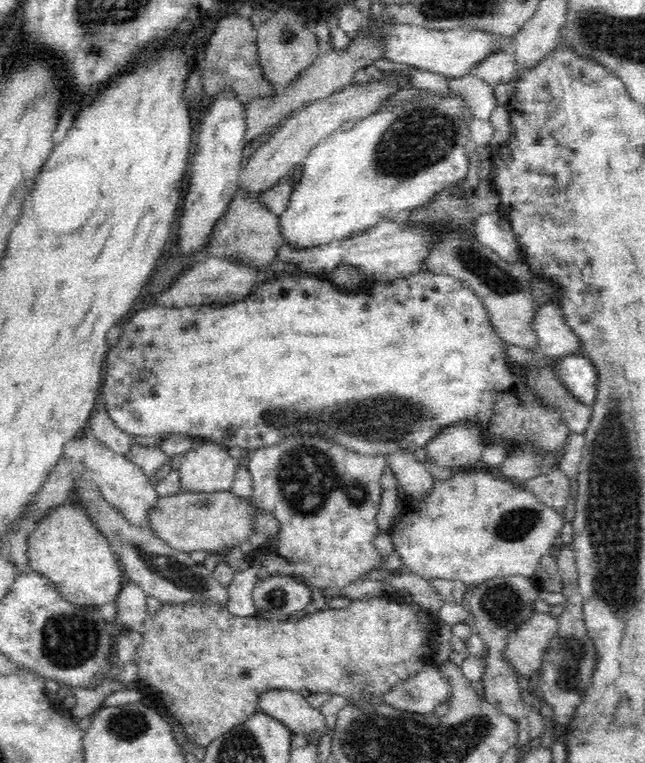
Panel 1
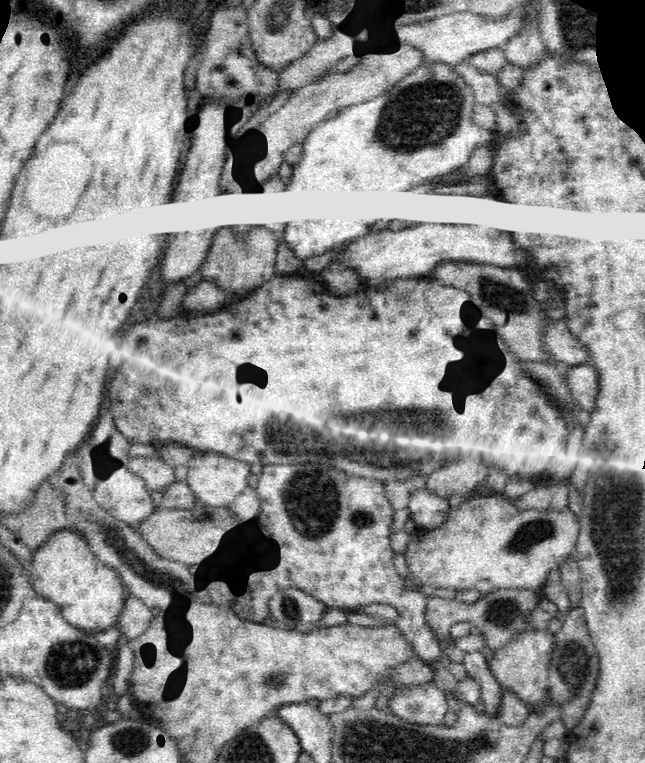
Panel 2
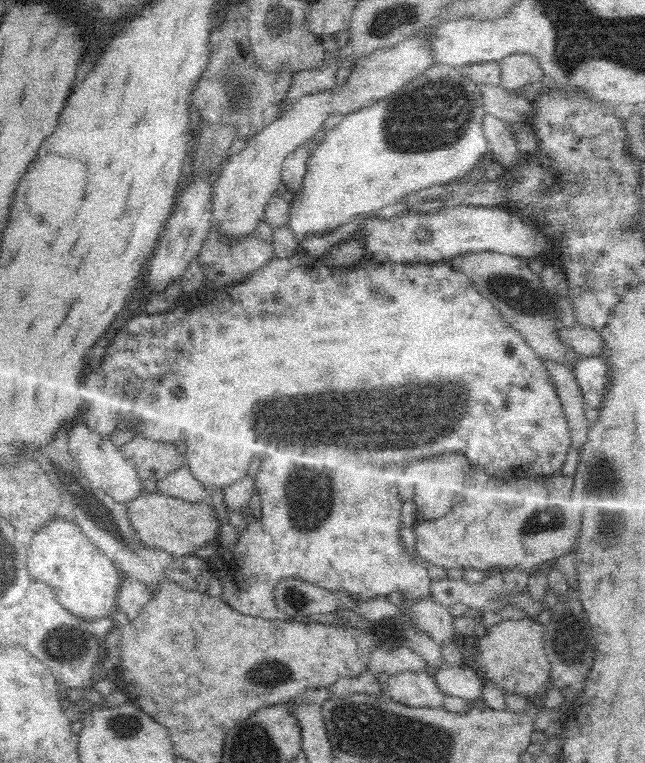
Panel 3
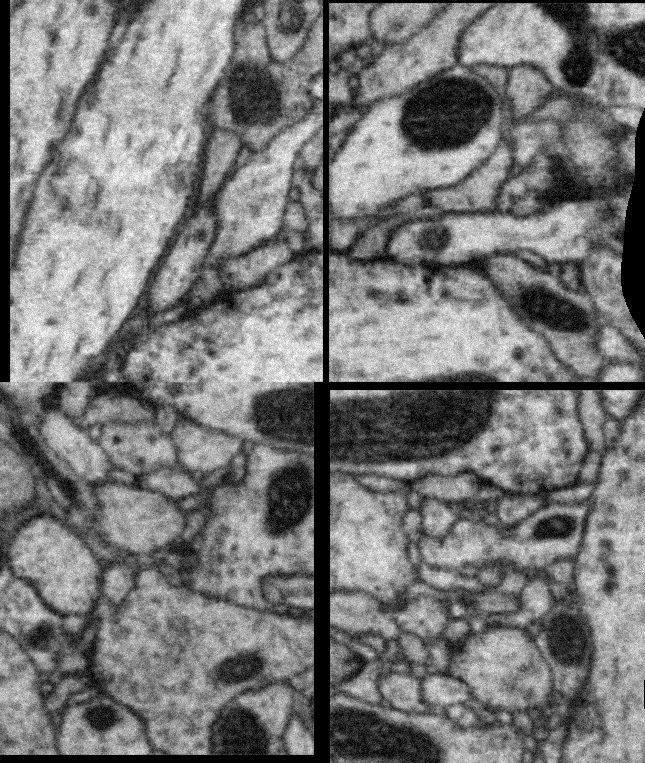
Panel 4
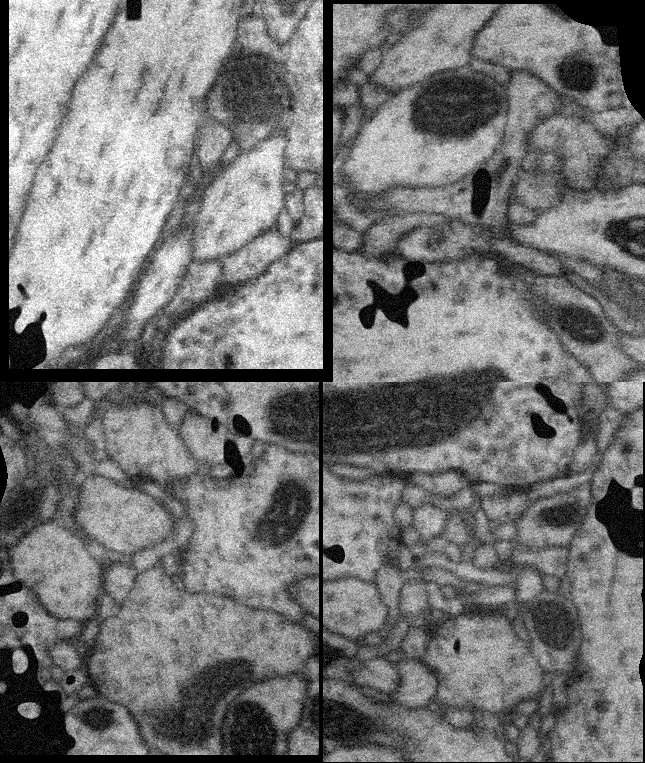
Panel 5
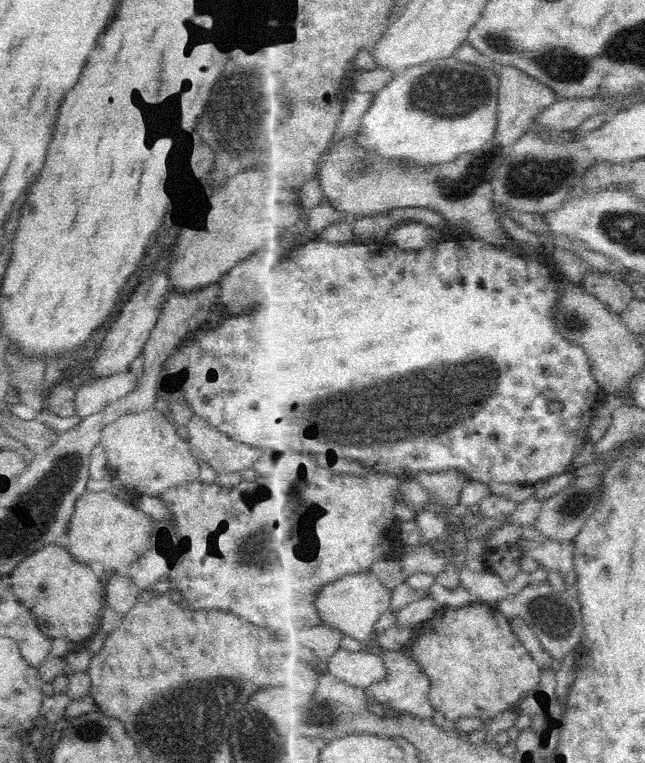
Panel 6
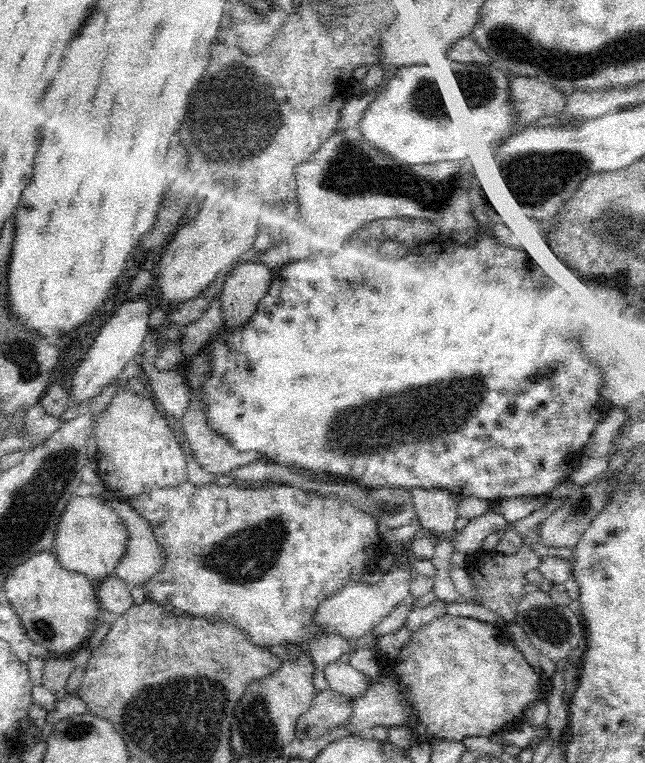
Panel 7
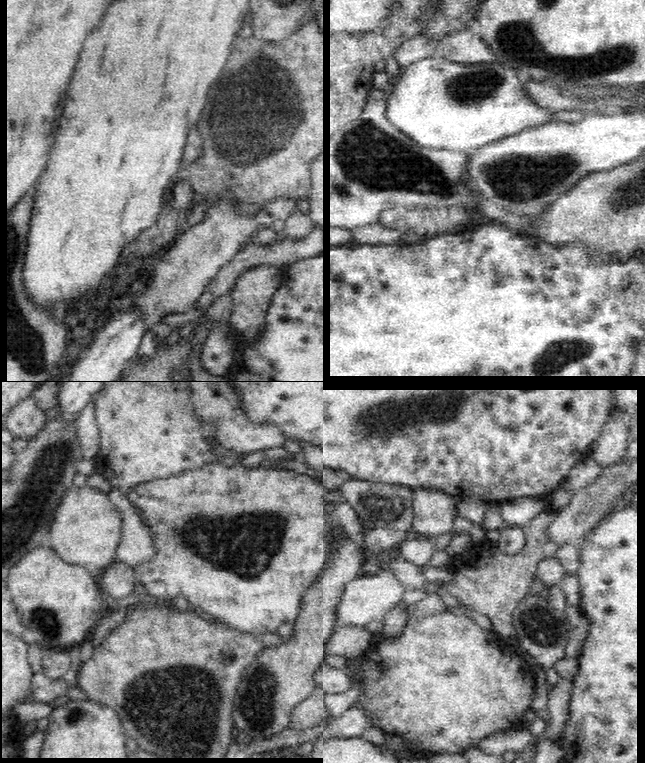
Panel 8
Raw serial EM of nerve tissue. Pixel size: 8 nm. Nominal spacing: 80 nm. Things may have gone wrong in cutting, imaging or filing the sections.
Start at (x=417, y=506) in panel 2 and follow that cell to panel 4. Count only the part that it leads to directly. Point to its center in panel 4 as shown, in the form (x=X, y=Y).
(x=439, y=518)

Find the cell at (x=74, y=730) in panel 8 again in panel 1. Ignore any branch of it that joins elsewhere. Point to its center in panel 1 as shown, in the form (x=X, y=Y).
(x=133, y=757)

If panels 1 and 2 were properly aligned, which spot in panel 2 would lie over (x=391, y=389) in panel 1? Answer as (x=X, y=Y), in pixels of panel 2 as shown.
(x=385, y=406)

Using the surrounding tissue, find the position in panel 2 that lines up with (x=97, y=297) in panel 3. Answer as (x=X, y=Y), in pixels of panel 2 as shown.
(x=97, y=309)

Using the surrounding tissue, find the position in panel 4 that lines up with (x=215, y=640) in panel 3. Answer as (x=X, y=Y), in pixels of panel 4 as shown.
(x=200, y=631)

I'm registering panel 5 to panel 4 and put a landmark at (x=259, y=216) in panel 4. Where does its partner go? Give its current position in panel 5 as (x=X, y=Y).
(x=258, y=203)

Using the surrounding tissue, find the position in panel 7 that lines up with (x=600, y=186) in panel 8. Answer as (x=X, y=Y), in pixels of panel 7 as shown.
(x=596, y=186)

